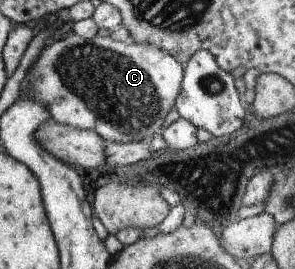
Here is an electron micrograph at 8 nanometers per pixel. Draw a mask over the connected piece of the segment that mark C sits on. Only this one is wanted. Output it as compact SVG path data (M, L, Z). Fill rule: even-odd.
M71 33L60 40L46 41L38 57L32 62L24 79L21 81L18 96L23 97L25 94L29 99L43 105L47 114L50 116L50 120L56 123L67 125L71 128L95 131L105 142L136 143L147 136L152 138L153 134L159 134L161 132L161 124L163 124L167 112L171 110L171 106L174 105L175 99L179 94L182 70L183 65L177 62L166 50L160 49L158 46L147 44L138 45L137 43L128 44L127 42L115 41L108 36L99 36L99 34L85 38L83 36L80 37L78 34Z

